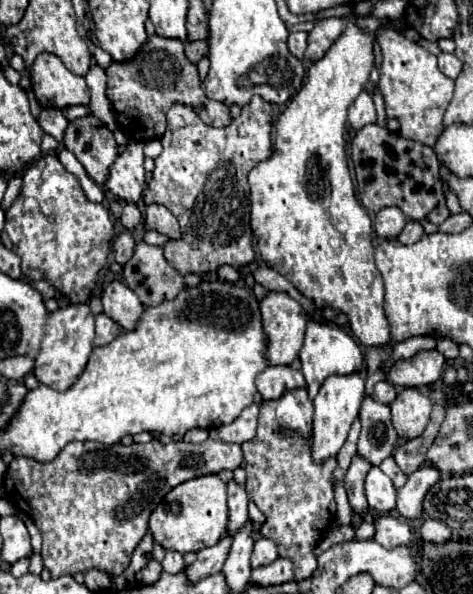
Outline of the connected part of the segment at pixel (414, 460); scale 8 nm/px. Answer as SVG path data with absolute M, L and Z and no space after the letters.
M434 405L432 409L432 419L428 423L428 427L424 429L424 433L412 441L406 441L402 443L396 451L394 451L394 459L398 463L398 467L410 475L414 473L422 461L426 459L426 451L432 447L432 441L436 439L438 431L440 431L440 425L444 421L444 413L446 413L446 407L444 405Z

